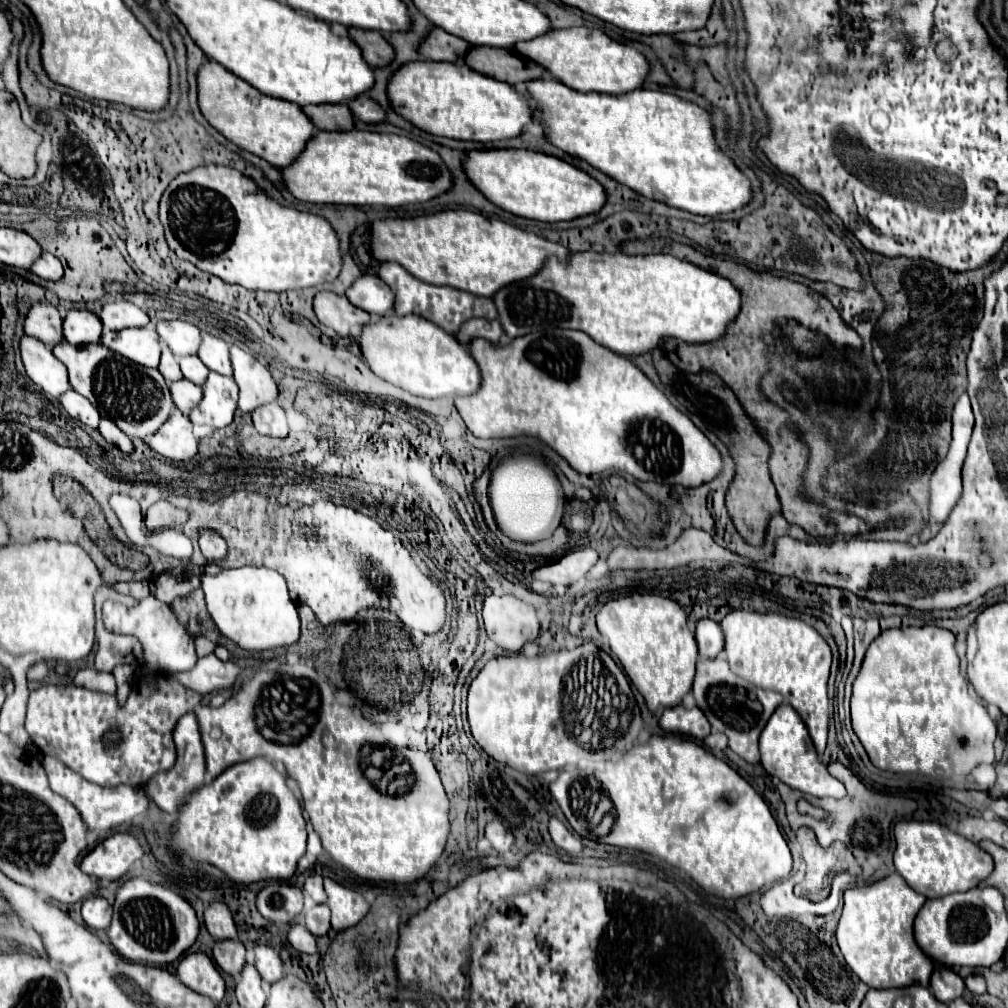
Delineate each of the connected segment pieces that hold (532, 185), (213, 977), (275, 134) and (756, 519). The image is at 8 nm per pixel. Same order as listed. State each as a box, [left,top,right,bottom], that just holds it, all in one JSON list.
[[462,149,606,221],[176,953,224,1003],[196,61,318,167],[672,371,780,545]]

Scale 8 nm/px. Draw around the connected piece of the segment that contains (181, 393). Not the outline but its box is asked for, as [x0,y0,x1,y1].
[170,381,202,415]

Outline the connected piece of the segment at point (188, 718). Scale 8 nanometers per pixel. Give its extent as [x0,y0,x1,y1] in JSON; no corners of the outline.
[144,711,206,814]

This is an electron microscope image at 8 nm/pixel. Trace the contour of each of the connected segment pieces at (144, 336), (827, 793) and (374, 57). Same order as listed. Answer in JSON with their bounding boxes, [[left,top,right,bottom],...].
[[102,327,160,367],[760,703,846,799],[348,27,394,67]]

